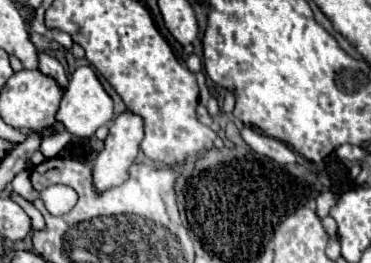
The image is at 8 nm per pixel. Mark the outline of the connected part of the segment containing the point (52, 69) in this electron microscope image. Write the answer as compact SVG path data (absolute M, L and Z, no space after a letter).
M38 53L38 59L40 59L40 73L52 77L52 79L58 83L58 87L66 89L68 77L66 77L66 71L64 71L64 67L60 65L60 61L54 59L54 57L50 57L48 53Z

